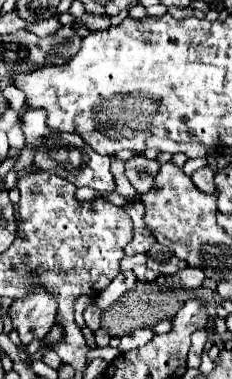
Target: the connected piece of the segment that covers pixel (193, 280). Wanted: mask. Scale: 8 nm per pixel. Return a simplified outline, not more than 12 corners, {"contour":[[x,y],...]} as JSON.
{"contour":[[200,268],[180,270],[168,280],[168,284],[198,288],[204,282]]}

